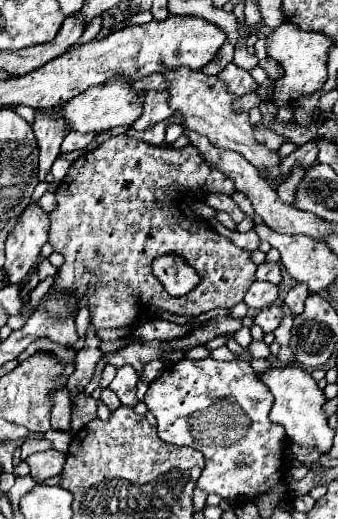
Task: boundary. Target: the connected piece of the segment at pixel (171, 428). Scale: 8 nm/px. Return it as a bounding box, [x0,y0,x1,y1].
[144,360,290,502]

